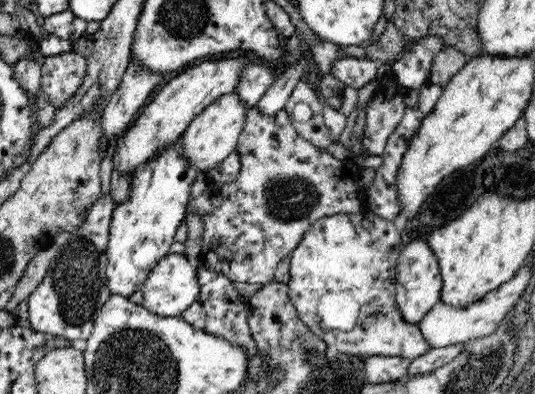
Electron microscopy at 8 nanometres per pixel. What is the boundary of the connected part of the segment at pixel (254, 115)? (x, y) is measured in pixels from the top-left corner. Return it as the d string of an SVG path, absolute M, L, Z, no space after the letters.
M248 107L246 113L245 125L243 131L240 133L238 139L238 145L236 147L237 153L242 155L240 158L241 169L237 174L237 177L231 183L219 184L209 179L203 179L200 176L194 181L190 191L188 216L197 215L204 220L204 234L203 234L203 247L200 251L201 260L196 265L203 265L205 268L219 271L221 274L225 274L231 282L243 282L247 284L260 283L261 285L272 281L274 279L274 273L279 265L279 262L286 256L291 256L292 251L299 245L301 239L305 235L305 232L315 223L317 220L337 215L337 214L354 214L359 212L362 204L365 204L364 194L357 192L355 182L359 177L359 169L357 163L351 158L339 161L331 154L321 148L317 148L301 137L295 129L292 118L286 112L286 109L280 109L275 115L263 116L257 108Z

